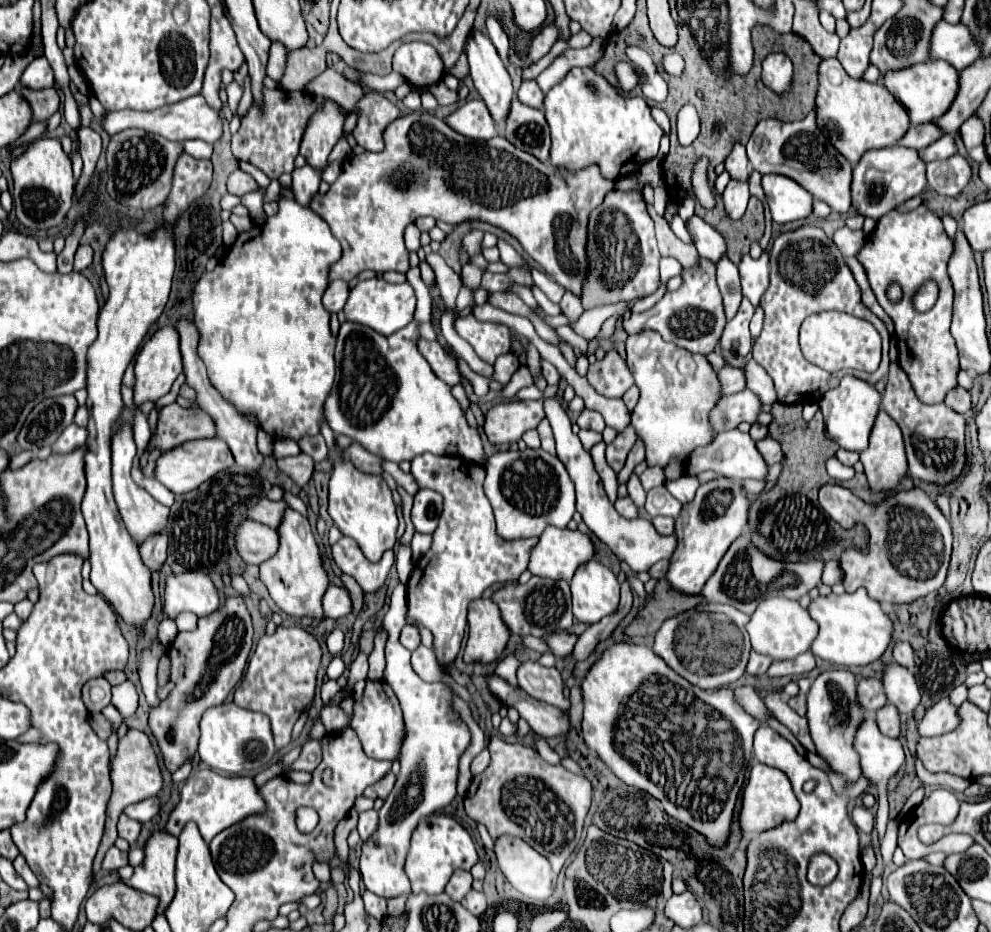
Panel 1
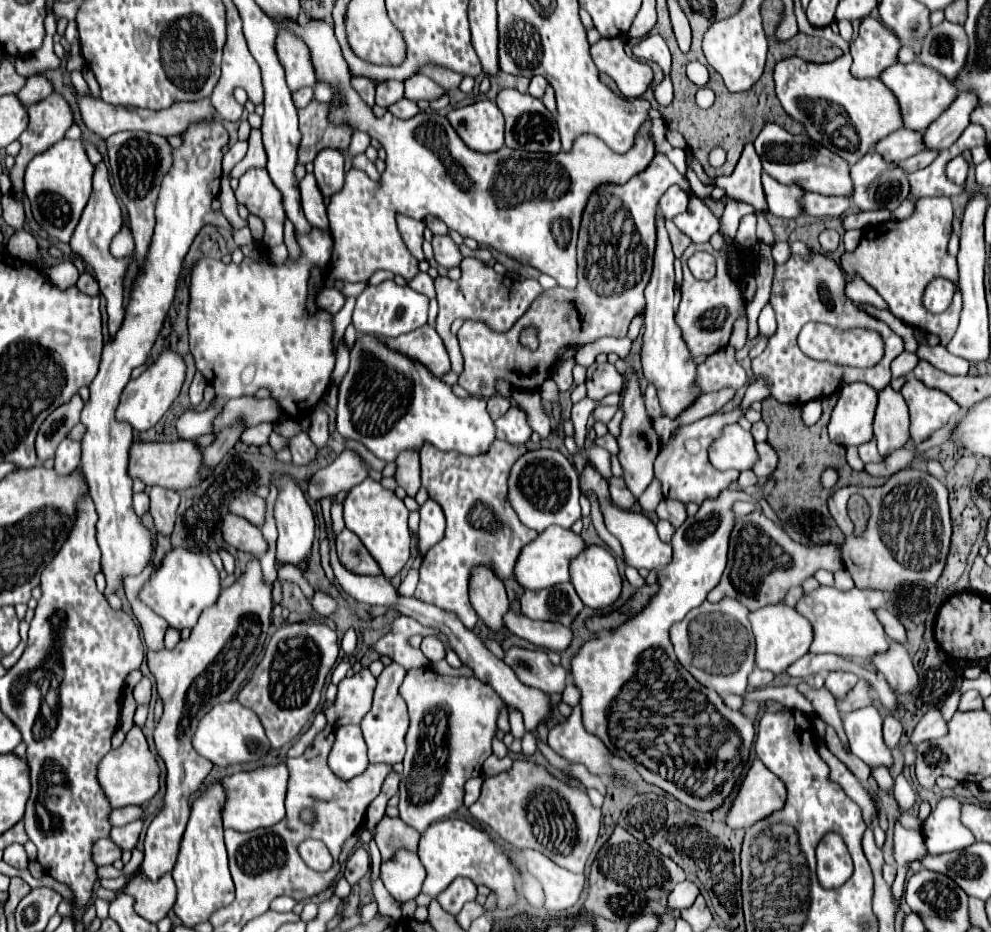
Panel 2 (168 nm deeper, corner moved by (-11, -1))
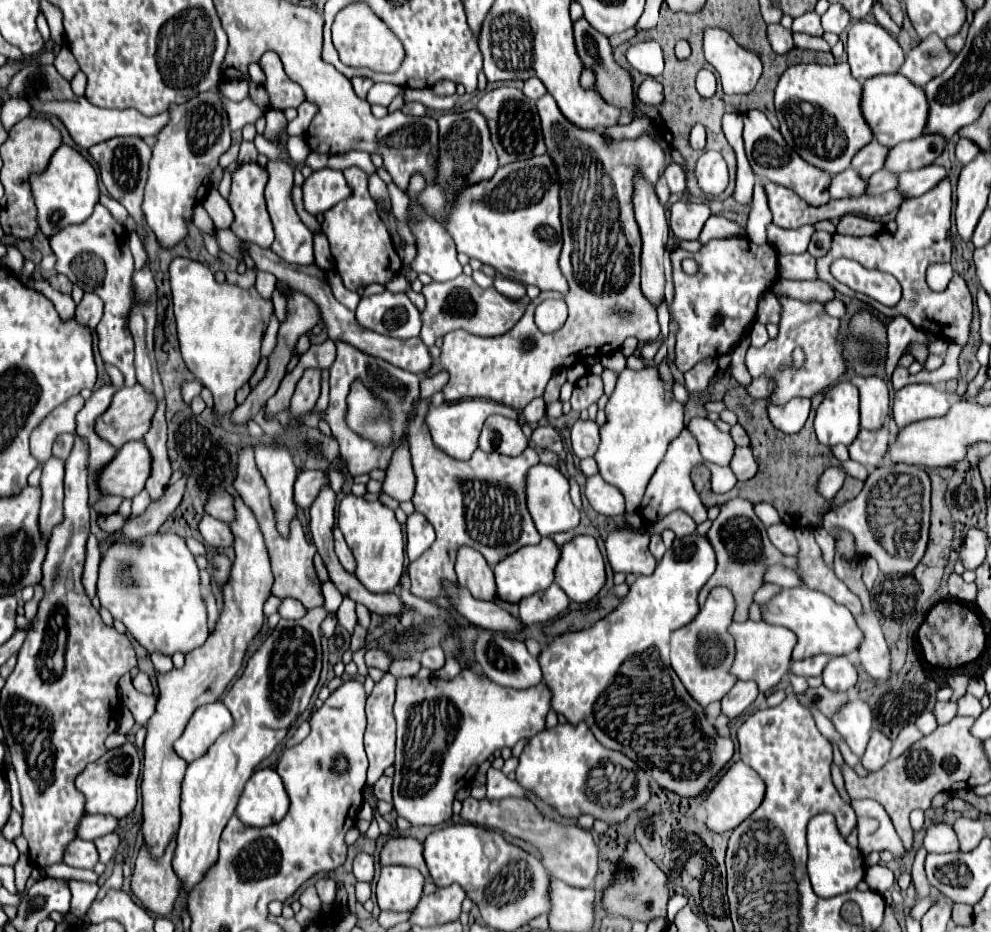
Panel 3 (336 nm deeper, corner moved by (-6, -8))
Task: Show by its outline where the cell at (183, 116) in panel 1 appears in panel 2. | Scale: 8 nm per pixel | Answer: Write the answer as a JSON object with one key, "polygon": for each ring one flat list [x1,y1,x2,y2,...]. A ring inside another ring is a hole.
{"polygon":[[77,95,77,103,79,103,79,111,83,117,83,123,87,125,89,131,101,135,103,139,111,137,117,131,145,131,145,133,157,133,157,135,179,135,181,131,187,129,187,125,191,121,199,121,199,119,209,119,213,113,213,107,209,103,209,99,205,101,179,101,173,103,167,109,161,111,151,111,151,109,139,109,139,107,123,107,123,105,109,105,97,97,91,95]]}

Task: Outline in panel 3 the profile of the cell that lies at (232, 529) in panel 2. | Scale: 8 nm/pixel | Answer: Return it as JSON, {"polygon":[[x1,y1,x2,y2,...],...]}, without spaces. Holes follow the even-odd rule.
{"polygon":[[204,516,202,522,200,522,200,534,204,536,204,542,208,546,214,546,214,548,230,548,234,544,234,536,232,536,232,530,228,524,212,518,212,516]]}

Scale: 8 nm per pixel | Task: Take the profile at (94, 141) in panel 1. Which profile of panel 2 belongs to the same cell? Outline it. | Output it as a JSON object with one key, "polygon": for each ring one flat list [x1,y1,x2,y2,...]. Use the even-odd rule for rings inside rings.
{"polygon":[[99,163,97,169,95,169,95,177,93,177,93,197,89,199,83,215,81,215,81,221,69,241,71,245,71,251,83,259,83,263,93,271,93,277,97,279,97,283,101,283,101,293,107,301,107,315,109,315,109,321,107,321,107,327,109,327,109,337,113,337,121,323,123,323,123,317,125,317,125,307,123,307,123,281,125,281,125,273,133,261,133,255,127,255,127,257,113,257,111,251,109,251,109,245,111,245,111,239,119,233,123,225,123,219,121,219,121,207,117,203,117,197,113,195,111,191,111,185,109,185,109,179,107,179,107,167,105,163]]}

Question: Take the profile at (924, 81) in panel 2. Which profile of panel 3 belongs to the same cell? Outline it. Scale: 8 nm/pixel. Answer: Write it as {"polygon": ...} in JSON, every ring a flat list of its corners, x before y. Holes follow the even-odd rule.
{"polygon":[[900,74,874,76,872,80,866,80,862,94,862,112,876,140,888,148,918,138,928,126,928,98,924,96,924,88,912,84,906,76]]}

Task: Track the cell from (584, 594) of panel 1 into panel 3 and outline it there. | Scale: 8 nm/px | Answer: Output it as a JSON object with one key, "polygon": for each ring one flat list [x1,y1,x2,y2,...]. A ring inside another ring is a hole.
{"polygon":[[574,536,572,542,562,546,556,584,578,604,586,604,598,596,606,584,606,566,592,536]]}

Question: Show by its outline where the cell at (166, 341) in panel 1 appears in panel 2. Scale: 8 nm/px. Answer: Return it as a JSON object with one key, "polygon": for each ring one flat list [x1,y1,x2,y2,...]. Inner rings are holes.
{"polygon":[[175,351,161,353,161,357,149,369,145,369,141,377,127,383,127,387,123,389,121,401,119,401,119,407,115,413,117,421,129,423,133,427,133,431,151,429,165,415,165,411,171,407,171,403,177,399,183,379,185,379,185,363,183,363,181,355]]}

